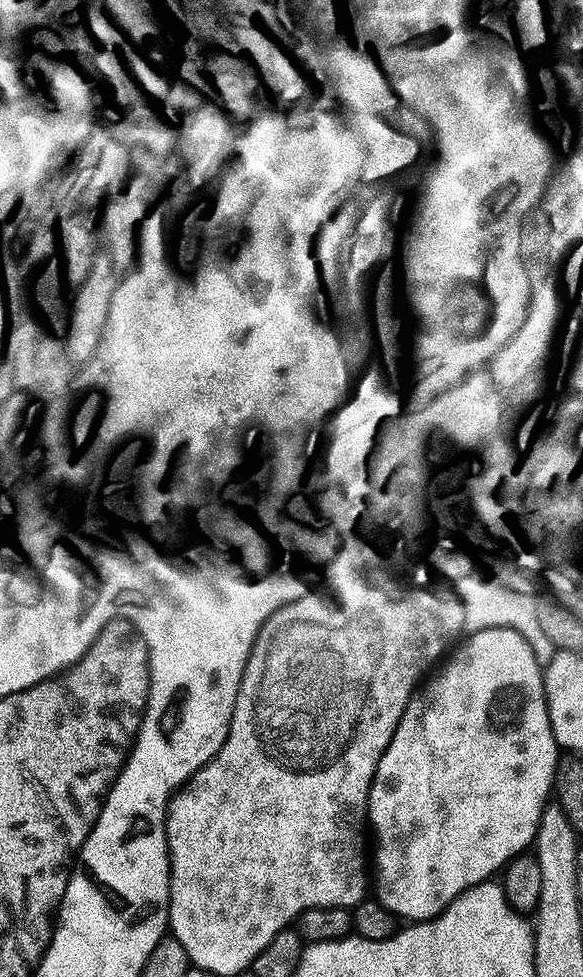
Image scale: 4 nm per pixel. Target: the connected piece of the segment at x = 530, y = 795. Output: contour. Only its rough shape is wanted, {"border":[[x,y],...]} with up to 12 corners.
{"border":[[471,633],[408,699],[366,820],[431,920],[535,841],[541,661]]}

